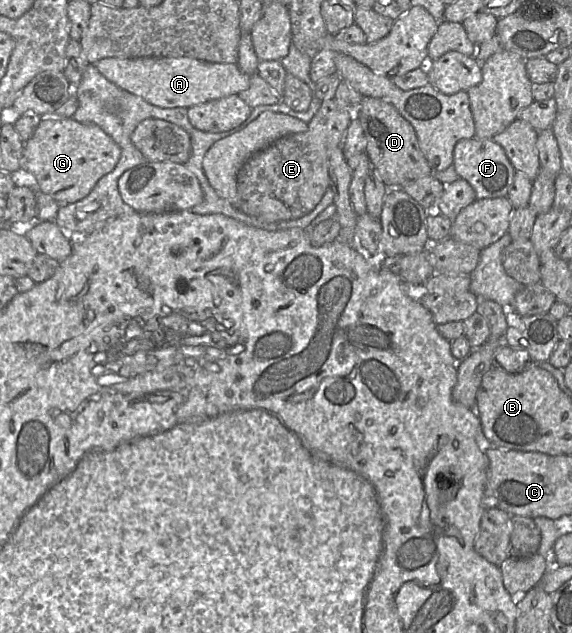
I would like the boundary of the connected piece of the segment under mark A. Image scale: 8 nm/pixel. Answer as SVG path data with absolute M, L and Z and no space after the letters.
M142 57L142 58L103 58L94 67L110 82L137 95L146 102L162 108L189 108L228 95L246 90L250 75L243 73L235 63L210 63L191 57Z

